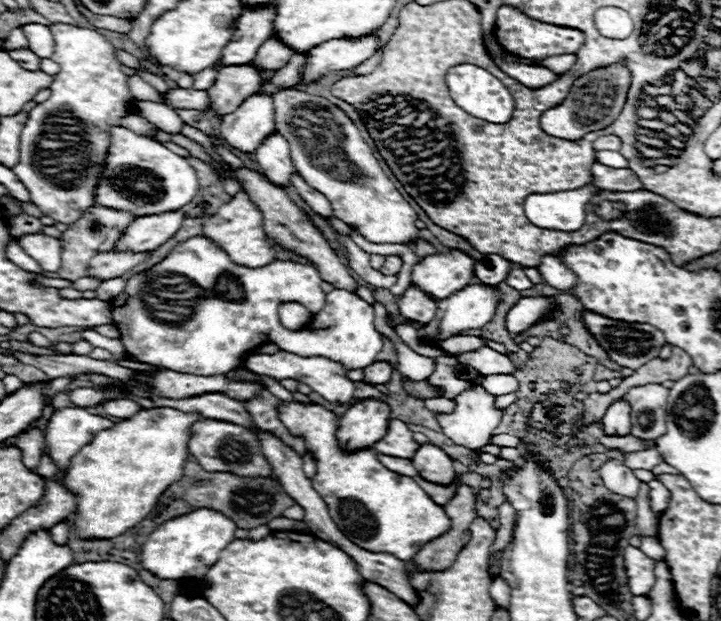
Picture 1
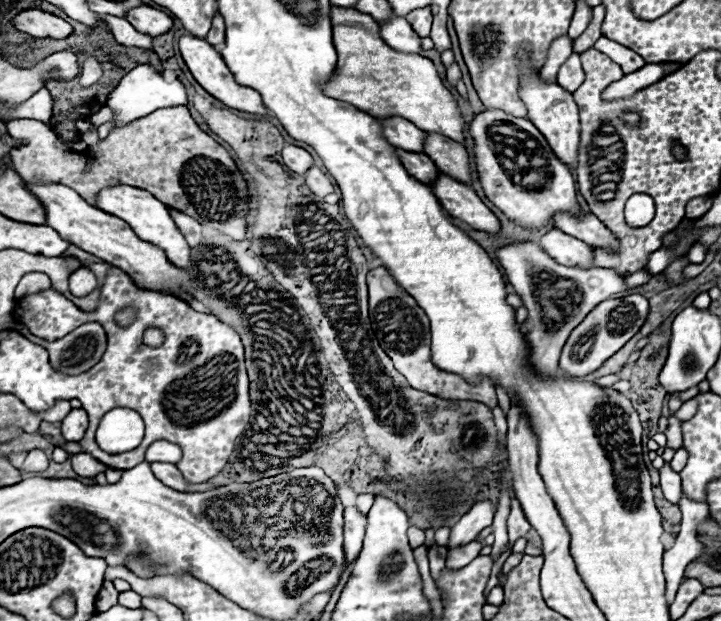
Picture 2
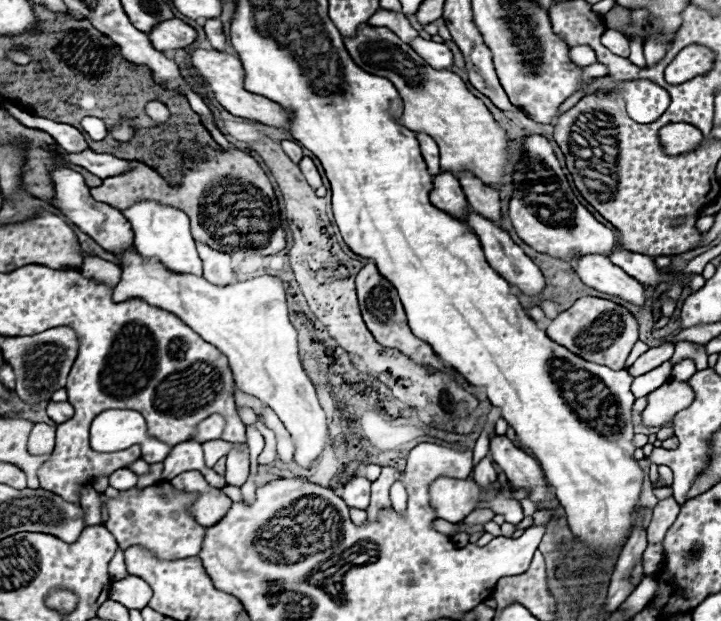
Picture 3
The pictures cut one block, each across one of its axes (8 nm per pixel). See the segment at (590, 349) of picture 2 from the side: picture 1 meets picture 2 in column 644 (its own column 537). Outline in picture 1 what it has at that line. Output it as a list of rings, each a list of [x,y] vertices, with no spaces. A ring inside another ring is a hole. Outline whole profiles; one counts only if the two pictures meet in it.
[[[522,298],[522,300],[518,300],[516,306],[506,316],[508,332],[512,336],[516,336],[518,332],[536,324],[536,320],[540,320],[540,316],[542,316],[542,308],[544,308],[542,298]]]

